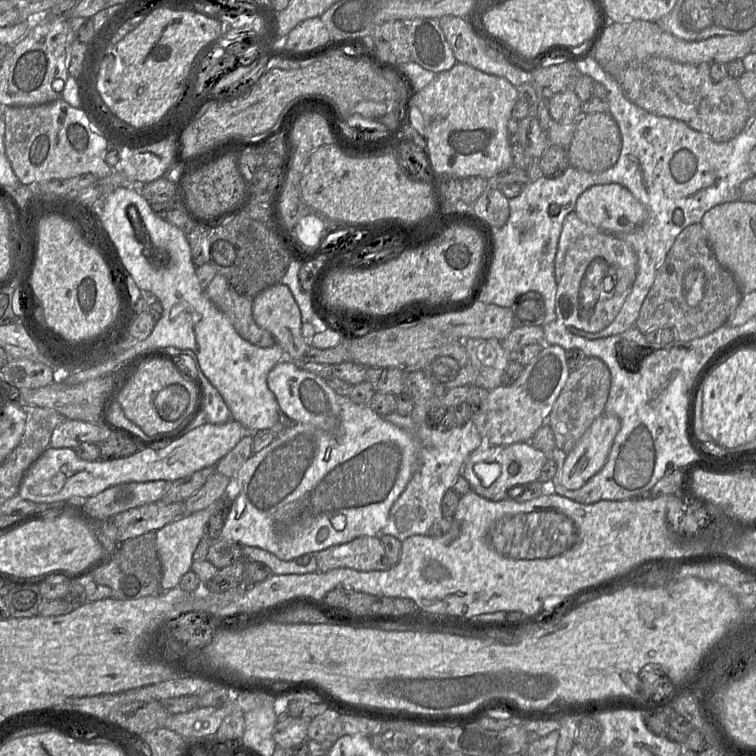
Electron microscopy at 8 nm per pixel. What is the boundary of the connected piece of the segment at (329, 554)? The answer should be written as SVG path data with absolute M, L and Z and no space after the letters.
M361 536L331 546L315 554L317 572L325 573L336 568L357 571L382 571L391 566L379 536Z

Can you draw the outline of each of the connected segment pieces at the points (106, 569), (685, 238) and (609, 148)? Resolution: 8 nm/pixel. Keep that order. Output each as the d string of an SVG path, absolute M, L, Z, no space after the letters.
M156 531L128 539L120 545L118 554L92 574L93 580L111 588L114 599L139 599L160 593L162 565L156 547Z
M691 224L678 234L665 260L656 270L655 280L640 308L635 327L642 333L670 328L681 341L701 338L725 325L738 307L741 297L742 293L733 275L716 259L702 224Z
M609 112L581 115L575 122L574 135L568 150L570 165L590 173L604 172L613 167L621 153L622 137L617 122Z

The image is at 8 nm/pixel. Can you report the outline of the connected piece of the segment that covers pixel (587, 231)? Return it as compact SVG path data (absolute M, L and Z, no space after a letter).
M575 211L570 212L565 217L555 256L555 280L557 283L562 278L565 256L570 241L581 236L596 234L598 231L600 230L582 222Z

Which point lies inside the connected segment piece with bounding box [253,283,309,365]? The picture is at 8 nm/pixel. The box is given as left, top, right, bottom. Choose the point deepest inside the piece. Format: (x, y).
(275, 309)

